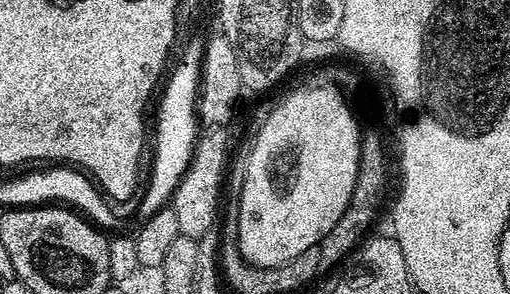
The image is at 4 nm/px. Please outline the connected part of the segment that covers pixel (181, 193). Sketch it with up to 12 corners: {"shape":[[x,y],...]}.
{"shape":[[229,136],[198,139],[171,197],[181,235],[196,241],[219,220]]}

